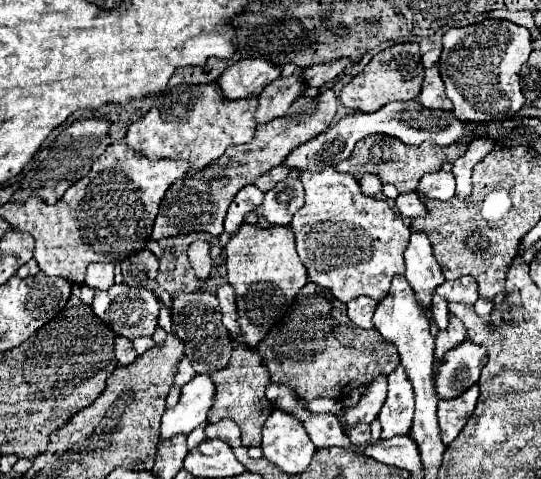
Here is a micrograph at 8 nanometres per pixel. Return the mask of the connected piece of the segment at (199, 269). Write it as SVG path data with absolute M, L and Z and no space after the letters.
M195 241L189 245L189 261L191 261L199 279L207 279L211 273L209 249L211 249L209 241Z

